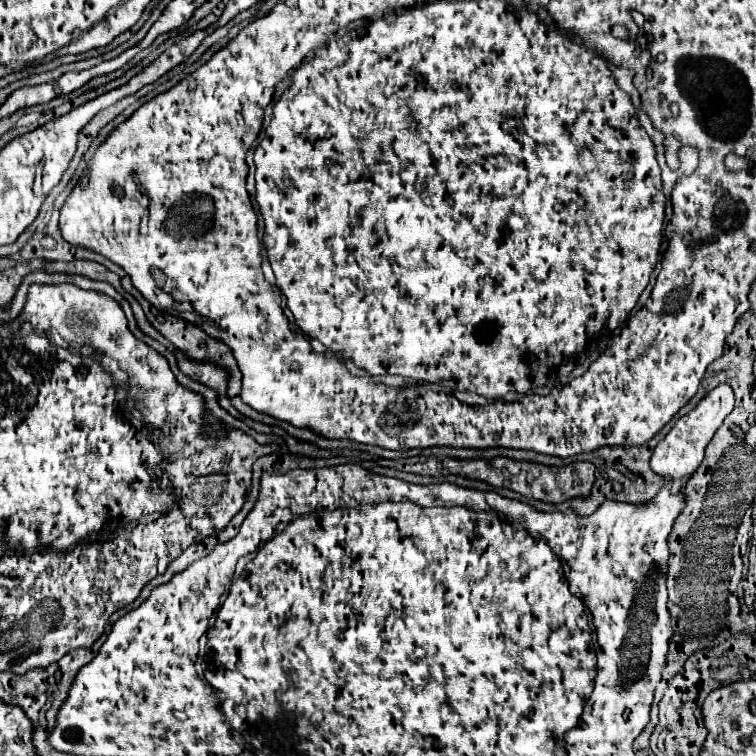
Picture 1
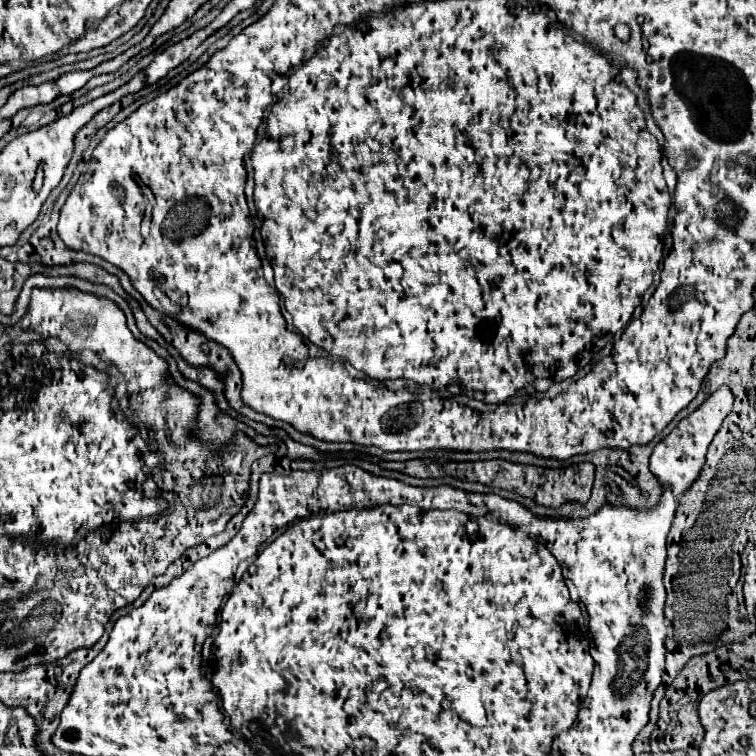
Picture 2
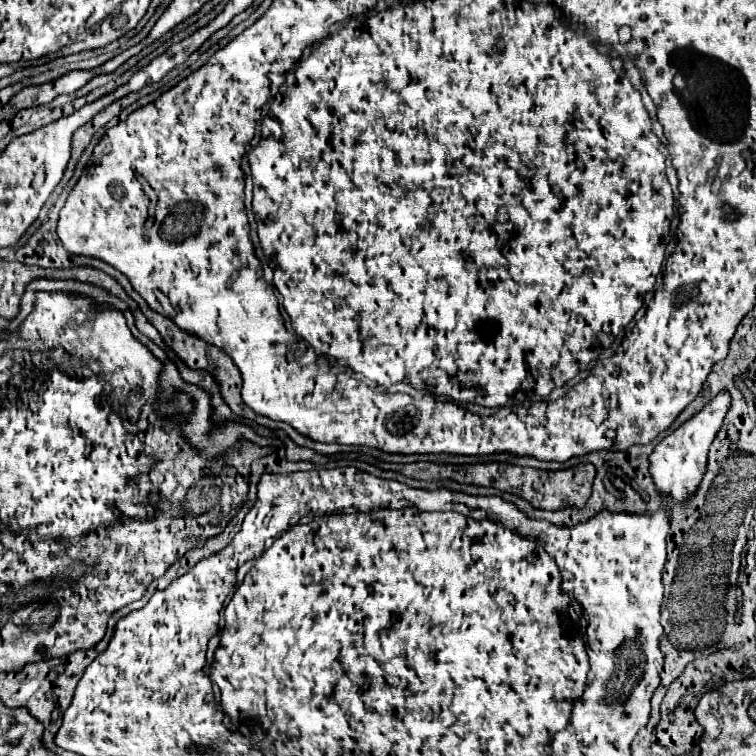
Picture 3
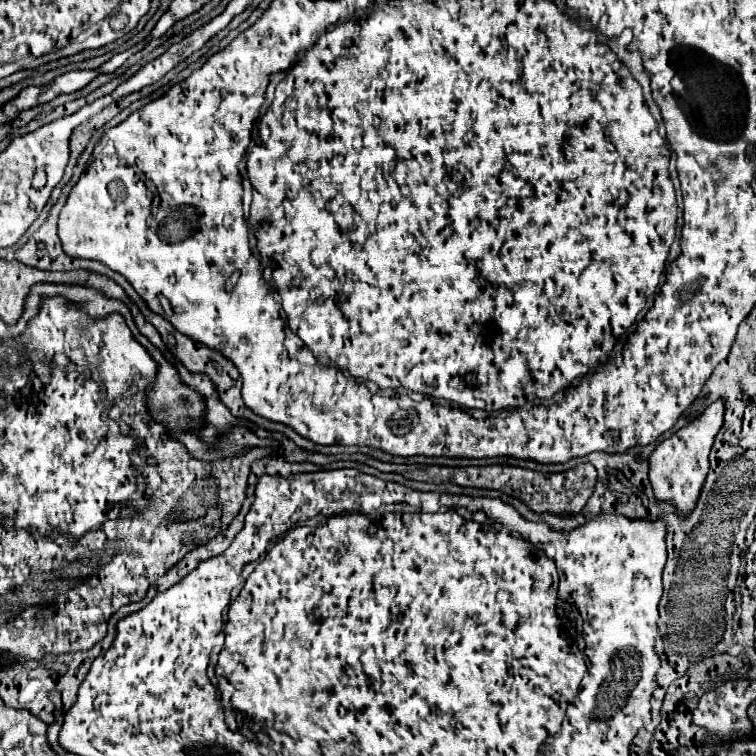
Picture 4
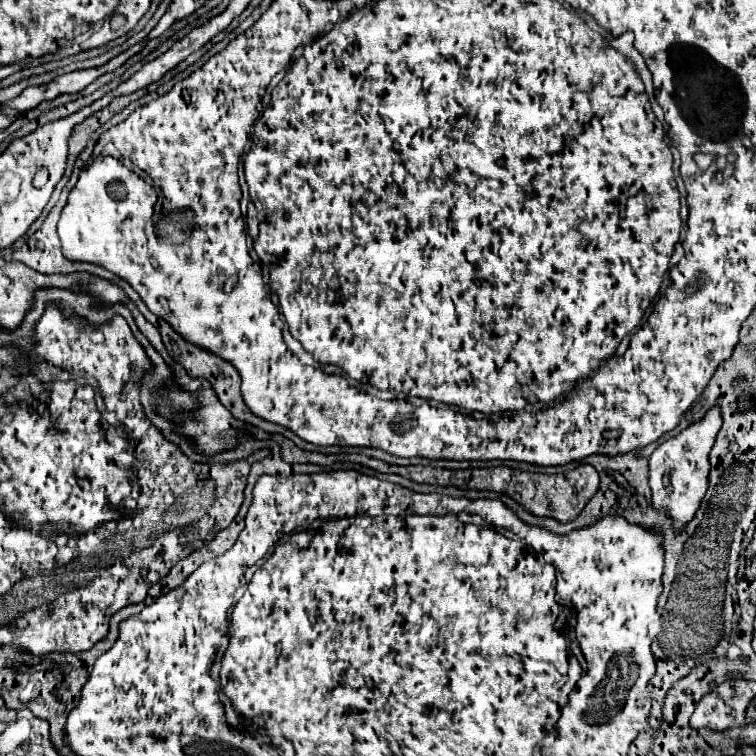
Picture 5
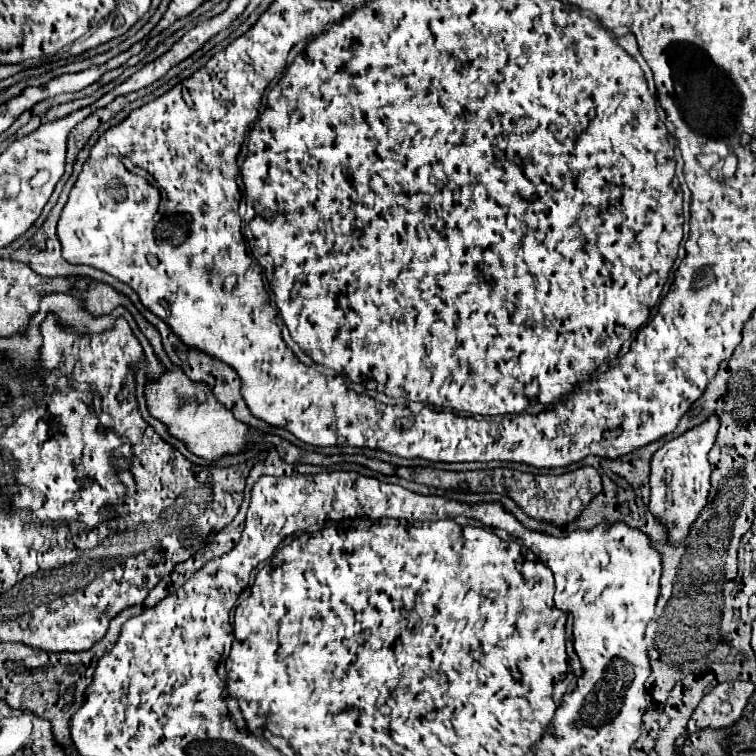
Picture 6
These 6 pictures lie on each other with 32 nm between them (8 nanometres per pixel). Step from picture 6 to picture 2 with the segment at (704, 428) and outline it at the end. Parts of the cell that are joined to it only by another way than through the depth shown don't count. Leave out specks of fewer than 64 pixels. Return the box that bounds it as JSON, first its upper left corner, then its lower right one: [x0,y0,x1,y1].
[650,388,734,498]

